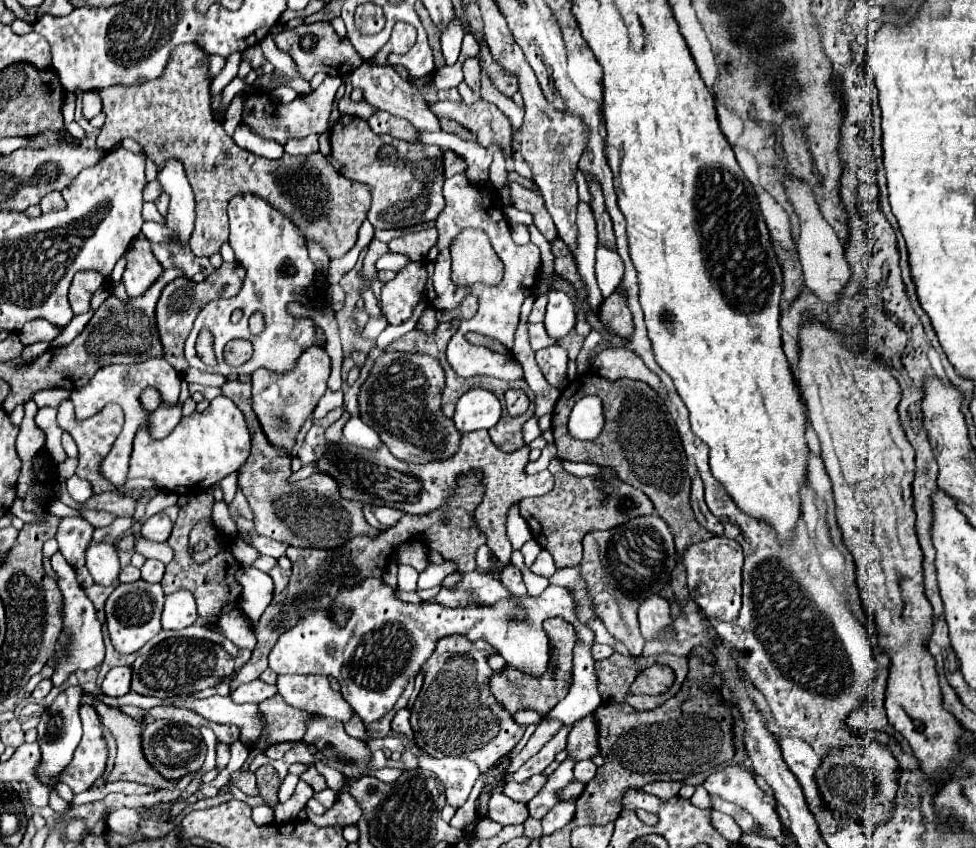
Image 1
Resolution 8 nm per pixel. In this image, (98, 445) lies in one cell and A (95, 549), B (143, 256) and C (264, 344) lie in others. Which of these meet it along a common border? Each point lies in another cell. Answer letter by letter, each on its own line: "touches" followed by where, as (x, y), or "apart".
A: apart
B: apart
C: apart

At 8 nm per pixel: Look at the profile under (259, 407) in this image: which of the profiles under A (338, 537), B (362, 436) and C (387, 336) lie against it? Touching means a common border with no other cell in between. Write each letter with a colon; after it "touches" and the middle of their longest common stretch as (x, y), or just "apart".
A: touches (262, 429)
B: apart
C: apart

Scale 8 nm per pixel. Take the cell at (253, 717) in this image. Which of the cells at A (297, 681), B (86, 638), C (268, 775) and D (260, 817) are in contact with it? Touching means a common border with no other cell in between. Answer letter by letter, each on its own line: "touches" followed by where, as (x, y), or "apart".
A: apart
B: apart
C: apart
D: apart

